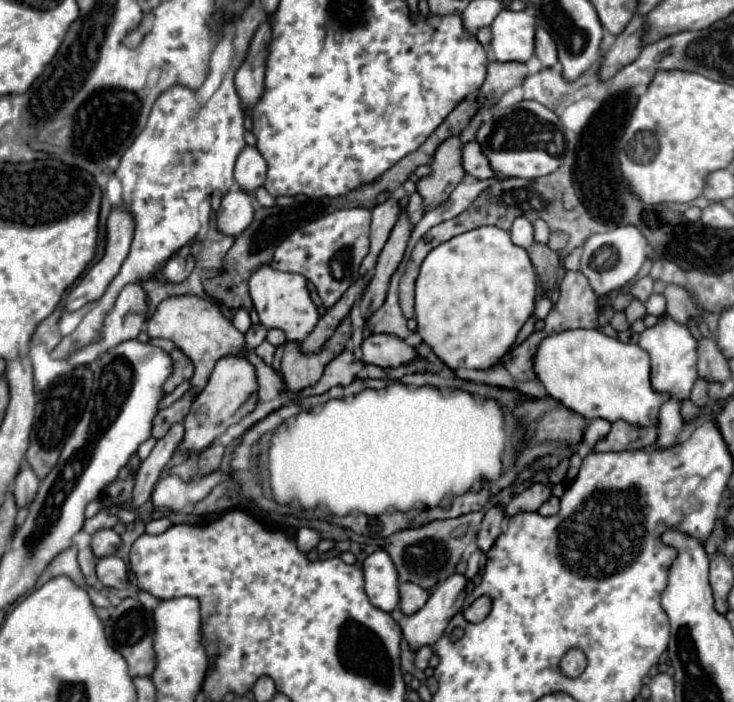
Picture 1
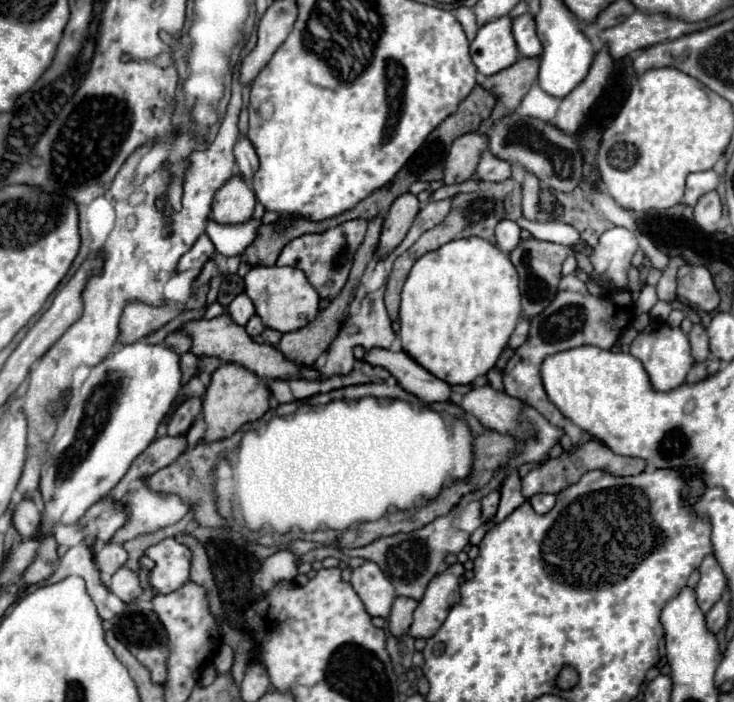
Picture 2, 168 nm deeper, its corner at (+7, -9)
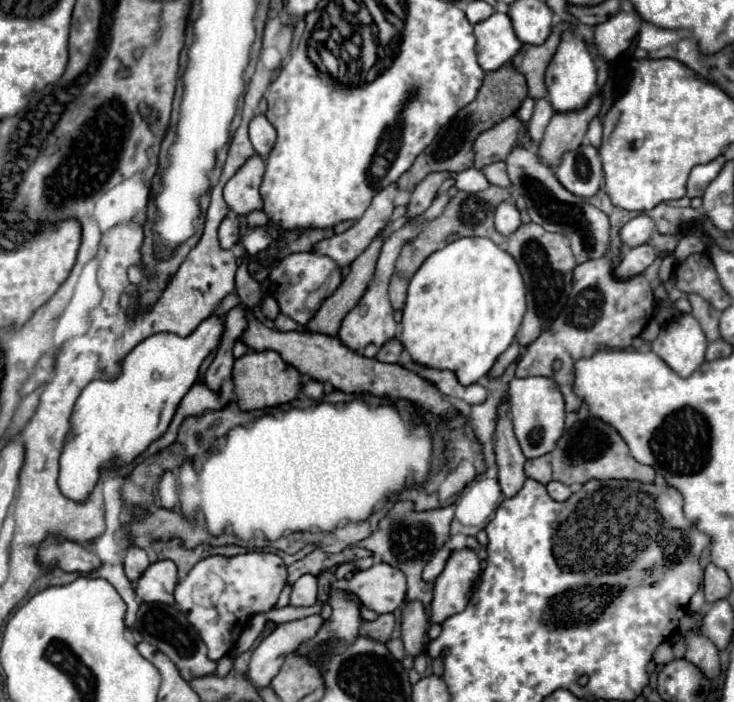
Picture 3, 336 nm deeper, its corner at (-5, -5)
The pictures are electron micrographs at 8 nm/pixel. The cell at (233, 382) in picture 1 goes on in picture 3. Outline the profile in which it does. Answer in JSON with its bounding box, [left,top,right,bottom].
[234,351,302,411]

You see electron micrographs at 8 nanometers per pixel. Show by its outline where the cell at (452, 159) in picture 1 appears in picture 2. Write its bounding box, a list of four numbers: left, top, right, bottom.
[444,133,488,185]

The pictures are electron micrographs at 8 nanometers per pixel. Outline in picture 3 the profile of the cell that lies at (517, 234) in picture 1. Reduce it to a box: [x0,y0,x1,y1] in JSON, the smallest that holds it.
[494,203,520,235]

